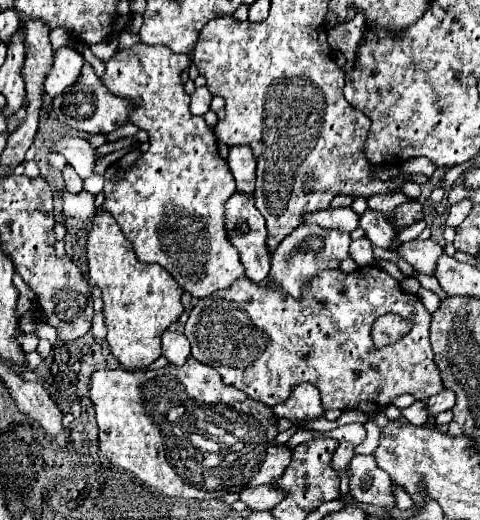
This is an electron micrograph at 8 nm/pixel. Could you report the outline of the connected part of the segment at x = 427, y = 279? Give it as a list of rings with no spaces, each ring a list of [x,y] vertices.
[[[416,272],[414,277],[420,282],[420,285],[423,288],[435,292],[440,297],[441,300],[445,299],[448,296],[446,292],[444,292],[444,290],[440,287],[435,276],[424,275]]]

